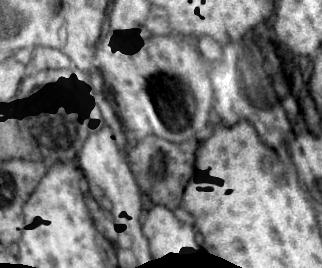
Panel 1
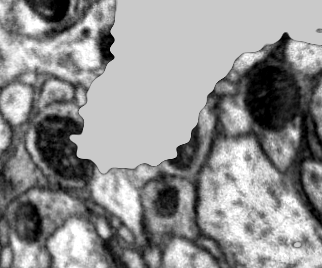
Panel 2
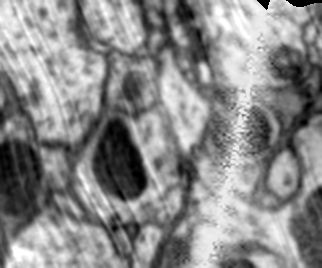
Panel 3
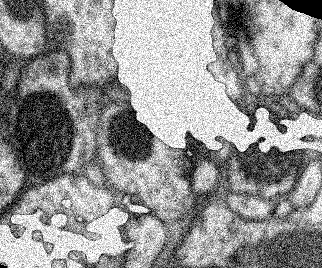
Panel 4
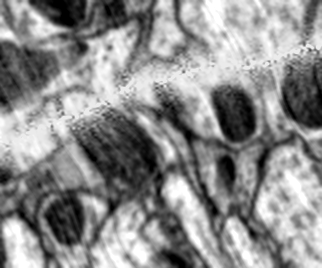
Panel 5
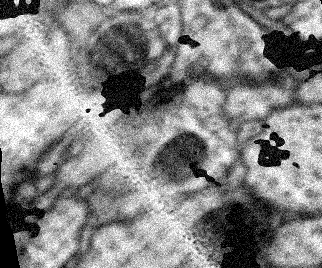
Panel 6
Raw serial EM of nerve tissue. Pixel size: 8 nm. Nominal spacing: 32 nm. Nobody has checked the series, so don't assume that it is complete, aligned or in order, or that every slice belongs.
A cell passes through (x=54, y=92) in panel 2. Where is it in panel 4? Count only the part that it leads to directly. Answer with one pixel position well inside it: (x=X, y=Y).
(x=256, y=209)

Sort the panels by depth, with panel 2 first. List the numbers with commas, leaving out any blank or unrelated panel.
2, 3, 6, 1, 5, 4

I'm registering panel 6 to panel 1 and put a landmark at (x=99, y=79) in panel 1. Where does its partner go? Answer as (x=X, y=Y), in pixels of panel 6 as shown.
(x=172, y=87)

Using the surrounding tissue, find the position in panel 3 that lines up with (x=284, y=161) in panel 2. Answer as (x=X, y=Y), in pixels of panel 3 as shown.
(x=15, y=118)

